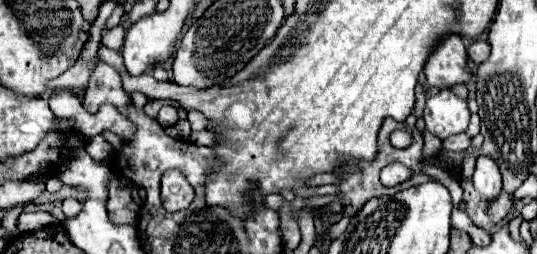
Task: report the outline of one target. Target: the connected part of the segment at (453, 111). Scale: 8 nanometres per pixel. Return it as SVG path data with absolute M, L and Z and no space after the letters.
M440 90L436 96L430 96L426 100L424 122L434 136L446 140L452 134L466 132L470 110L466 100L452 94L452 90Z

